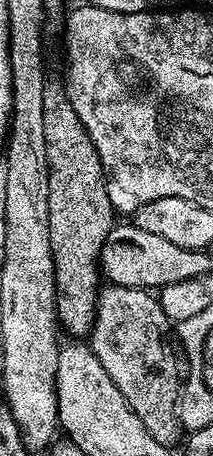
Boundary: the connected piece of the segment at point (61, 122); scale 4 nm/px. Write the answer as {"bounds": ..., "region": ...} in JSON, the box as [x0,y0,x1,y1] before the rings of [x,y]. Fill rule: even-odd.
{"bounds":[43,81,115,340],"region":[[[46,81],[43,92],[43,133],[47,139],[49,165],[49,235],[53,275],[57,285],[57,320],[62,331],[81,340],[93,329],[97,295],[103,282],[99,269],[101,249],[115,225],[115,211],[107,196],[107,184],[99,152],[87,136],[64,85]]]}

